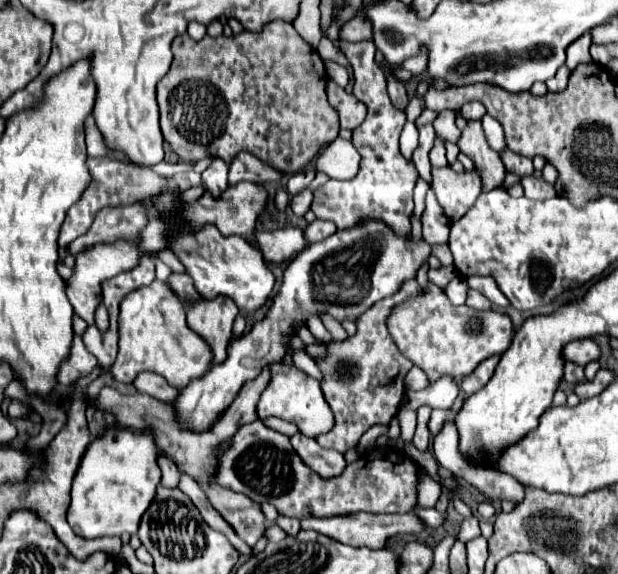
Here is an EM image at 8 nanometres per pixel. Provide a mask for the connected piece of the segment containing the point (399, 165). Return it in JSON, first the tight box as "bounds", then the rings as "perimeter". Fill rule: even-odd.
{"bounds":[311,41,417,235],"perimeter":[[[339,41],[339,49],[349,59],[355,85],[353,95],[363,101],[369,109],[367,119],[353,131],[353,145],[361,153],[361,171],[349,181],[329,179],[323,187],[315,191],[315,199],[311,211],[319,219],[333,221],[337,229],[347,229],[357,225],[361,219],[381,219],[395,233],[407,235],[411,231],[411,211],[413,211],[413,187],[417,181],[417,169],[411,161],[407,161],[399,151],[399,133],[405,125],[405,113],[391,105],[387,92],[387,82],[382,69],[375,62],[375,45],[373,41],[349,43]]]}

